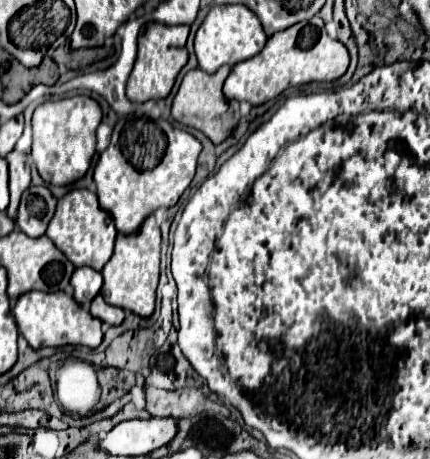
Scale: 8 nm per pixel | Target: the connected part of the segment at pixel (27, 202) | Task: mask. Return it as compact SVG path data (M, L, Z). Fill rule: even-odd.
M30 185L22 193L16 223L28 237L40 237L46 233L46 227L54 211L56 211L56 199L50 193L50 189Z

